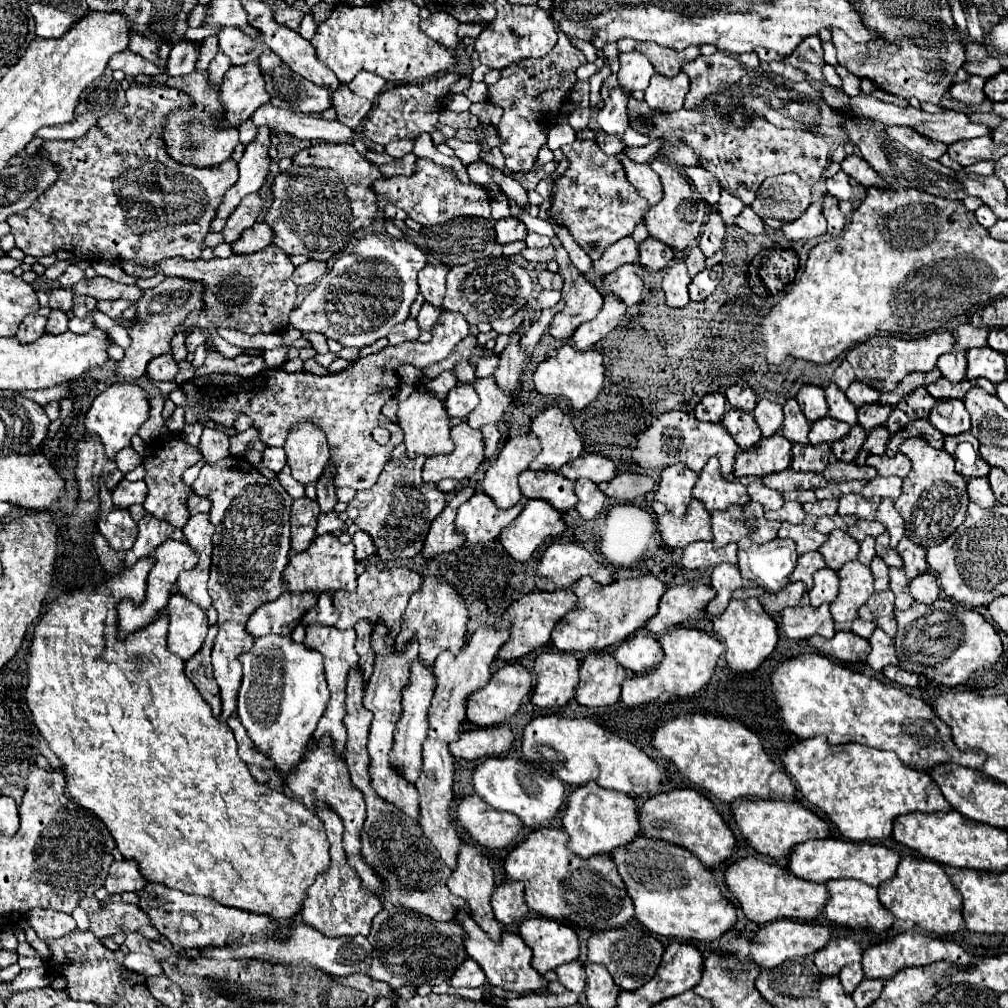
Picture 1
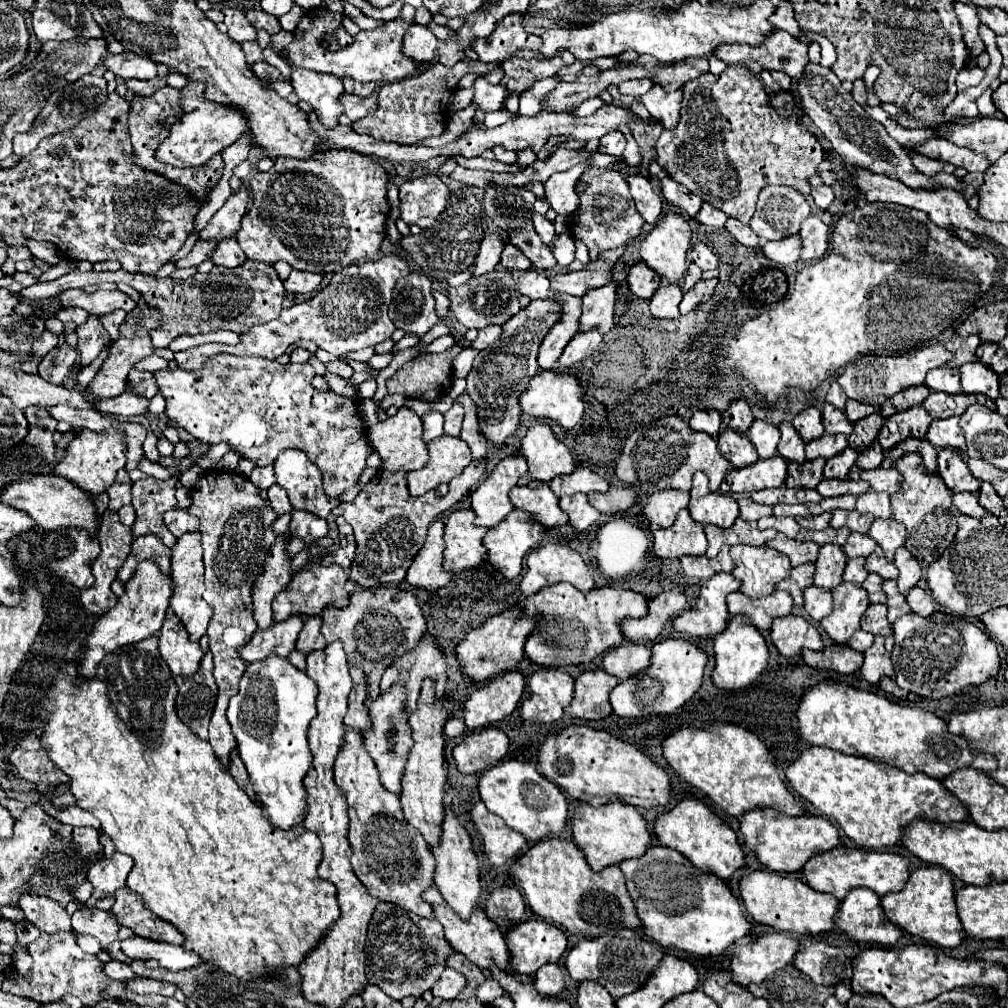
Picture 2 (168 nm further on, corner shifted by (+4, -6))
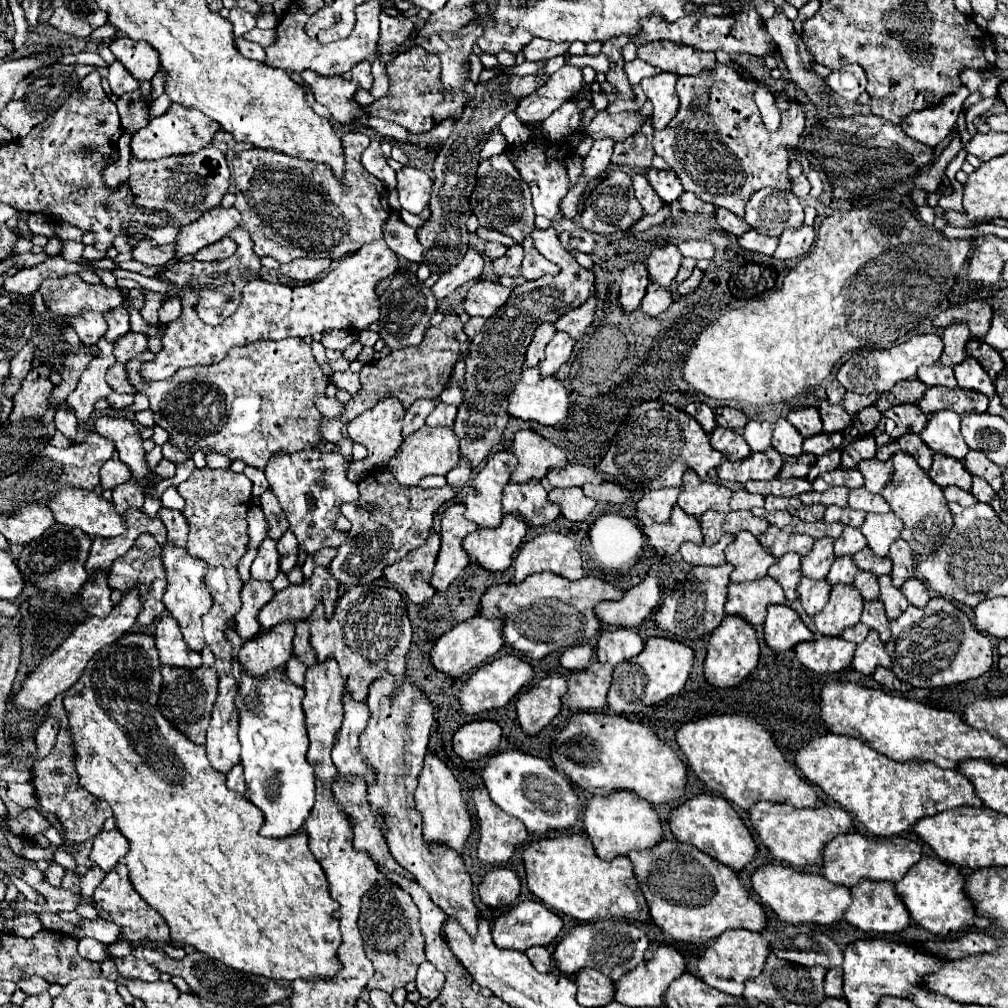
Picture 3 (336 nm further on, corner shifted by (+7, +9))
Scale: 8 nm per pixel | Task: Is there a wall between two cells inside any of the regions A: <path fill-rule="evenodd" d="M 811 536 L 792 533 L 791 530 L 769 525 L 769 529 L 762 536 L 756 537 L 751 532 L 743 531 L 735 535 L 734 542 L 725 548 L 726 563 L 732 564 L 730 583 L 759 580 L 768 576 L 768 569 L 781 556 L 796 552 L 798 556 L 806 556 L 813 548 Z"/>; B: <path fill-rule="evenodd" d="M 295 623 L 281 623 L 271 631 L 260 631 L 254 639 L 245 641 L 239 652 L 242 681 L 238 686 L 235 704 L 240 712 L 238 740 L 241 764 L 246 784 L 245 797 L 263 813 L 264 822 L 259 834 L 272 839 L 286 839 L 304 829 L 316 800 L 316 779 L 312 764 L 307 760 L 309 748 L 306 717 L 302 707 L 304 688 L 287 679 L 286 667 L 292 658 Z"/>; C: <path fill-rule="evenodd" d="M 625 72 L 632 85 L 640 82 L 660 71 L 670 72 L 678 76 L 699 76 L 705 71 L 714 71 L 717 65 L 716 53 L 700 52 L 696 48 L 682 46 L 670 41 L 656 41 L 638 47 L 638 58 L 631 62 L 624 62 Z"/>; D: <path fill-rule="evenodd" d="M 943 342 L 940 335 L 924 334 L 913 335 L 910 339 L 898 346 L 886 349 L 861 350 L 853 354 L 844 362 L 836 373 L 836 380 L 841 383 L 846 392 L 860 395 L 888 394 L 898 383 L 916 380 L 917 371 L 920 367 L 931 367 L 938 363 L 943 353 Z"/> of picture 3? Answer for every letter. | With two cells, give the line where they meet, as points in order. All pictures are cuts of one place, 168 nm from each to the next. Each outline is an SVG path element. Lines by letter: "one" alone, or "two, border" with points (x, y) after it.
A: two, border (758, 537), (758, 543), (776, 558)
B: two, border (285, 669), (272, 670), (261, 678), (249, 677), (243, 674)
C: two, border (638, 58), (651, 63), (659, 71)
D: one

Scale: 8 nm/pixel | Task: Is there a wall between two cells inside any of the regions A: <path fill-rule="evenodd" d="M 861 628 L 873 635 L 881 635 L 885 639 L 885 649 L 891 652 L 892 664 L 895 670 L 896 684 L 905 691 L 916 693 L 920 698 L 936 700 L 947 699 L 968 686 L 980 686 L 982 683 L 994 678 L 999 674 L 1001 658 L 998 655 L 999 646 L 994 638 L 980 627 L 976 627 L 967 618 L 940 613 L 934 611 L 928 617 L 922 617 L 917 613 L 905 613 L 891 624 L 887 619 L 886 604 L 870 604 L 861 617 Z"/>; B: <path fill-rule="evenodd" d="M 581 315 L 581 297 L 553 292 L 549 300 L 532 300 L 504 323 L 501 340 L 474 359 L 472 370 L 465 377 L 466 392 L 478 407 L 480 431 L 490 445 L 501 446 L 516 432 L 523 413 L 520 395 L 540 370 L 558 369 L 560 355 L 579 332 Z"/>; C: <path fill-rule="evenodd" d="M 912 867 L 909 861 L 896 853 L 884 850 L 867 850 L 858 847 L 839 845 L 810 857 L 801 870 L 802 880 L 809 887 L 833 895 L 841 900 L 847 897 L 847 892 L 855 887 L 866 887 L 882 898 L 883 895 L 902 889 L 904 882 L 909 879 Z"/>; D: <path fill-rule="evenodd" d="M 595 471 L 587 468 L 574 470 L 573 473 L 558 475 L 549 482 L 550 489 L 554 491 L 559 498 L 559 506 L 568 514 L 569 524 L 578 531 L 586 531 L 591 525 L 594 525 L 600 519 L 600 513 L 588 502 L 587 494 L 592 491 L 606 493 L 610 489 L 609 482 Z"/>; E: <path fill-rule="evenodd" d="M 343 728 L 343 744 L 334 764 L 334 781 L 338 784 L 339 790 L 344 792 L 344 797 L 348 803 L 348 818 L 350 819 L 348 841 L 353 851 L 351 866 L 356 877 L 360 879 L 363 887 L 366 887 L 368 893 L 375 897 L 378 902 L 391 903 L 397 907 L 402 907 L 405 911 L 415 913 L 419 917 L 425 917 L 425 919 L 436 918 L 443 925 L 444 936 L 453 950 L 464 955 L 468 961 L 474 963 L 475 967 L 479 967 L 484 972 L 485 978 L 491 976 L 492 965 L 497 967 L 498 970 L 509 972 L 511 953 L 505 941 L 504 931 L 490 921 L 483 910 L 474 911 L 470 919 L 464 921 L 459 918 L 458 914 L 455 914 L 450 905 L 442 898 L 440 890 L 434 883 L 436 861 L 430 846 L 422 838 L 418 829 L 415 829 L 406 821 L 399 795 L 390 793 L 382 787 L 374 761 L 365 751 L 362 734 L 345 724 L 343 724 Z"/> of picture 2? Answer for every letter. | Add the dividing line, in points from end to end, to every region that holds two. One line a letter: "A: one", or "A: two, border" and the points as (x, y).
A: two, border (892, 624), (891, 629), (894, 640), (892, 651)
B: two, border (550, 299), (553, 299), (560, 306), (559, 316), (539, 345), (536, 361), (541, 369)
C: one
D: two, border (586, 494), (584, 492), (573, 492), (559, 498)
E: two, border (434, 886), (430, 886), (421, 896), (431, 906), (435, 917)

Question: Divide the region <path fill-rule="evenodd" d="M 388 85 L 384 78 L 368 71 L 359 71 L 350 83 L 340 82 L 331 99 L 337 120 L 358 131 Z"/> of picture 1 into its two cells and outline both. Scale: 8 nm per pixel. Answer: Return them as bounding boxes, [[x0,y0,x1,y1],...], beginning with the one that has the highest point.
[[347,71,389,102],[331,82,374,131]]

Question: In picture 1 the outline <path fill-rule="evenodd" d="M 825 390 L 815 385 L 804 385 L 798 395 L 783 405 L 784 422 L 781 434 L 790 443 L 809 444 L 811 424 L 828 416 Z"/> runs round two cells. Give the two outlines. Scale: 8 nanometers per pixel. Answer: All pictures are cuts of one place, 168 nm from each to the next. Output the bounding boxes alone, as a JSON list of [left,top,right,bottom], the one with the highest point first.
[[796,385,828,424],[781,398,811,444]]

